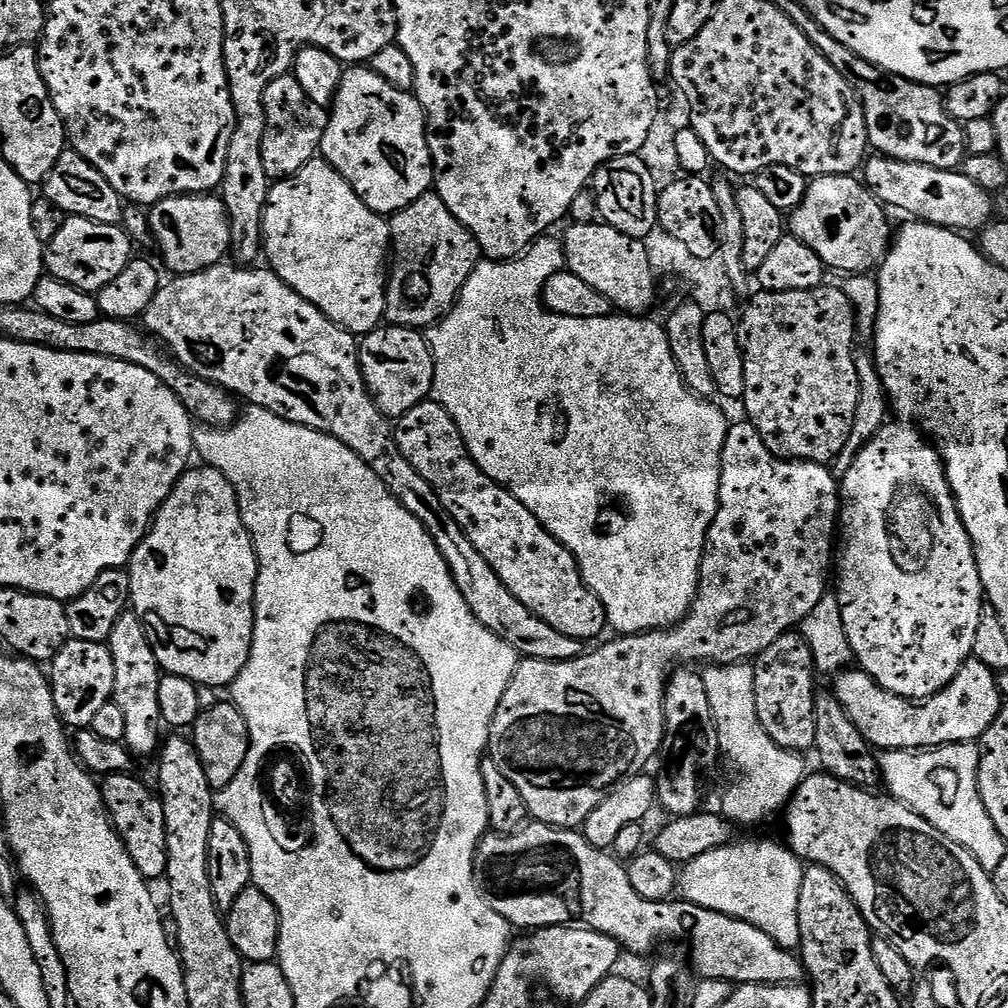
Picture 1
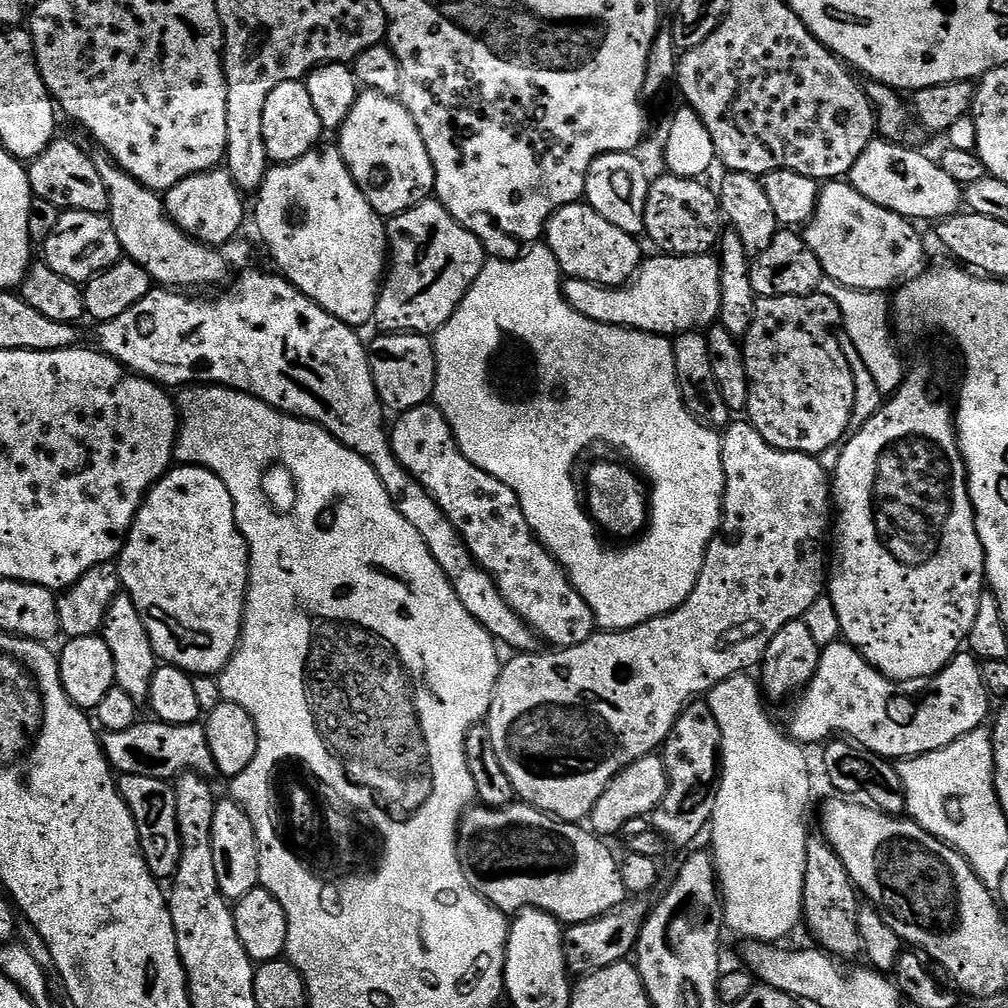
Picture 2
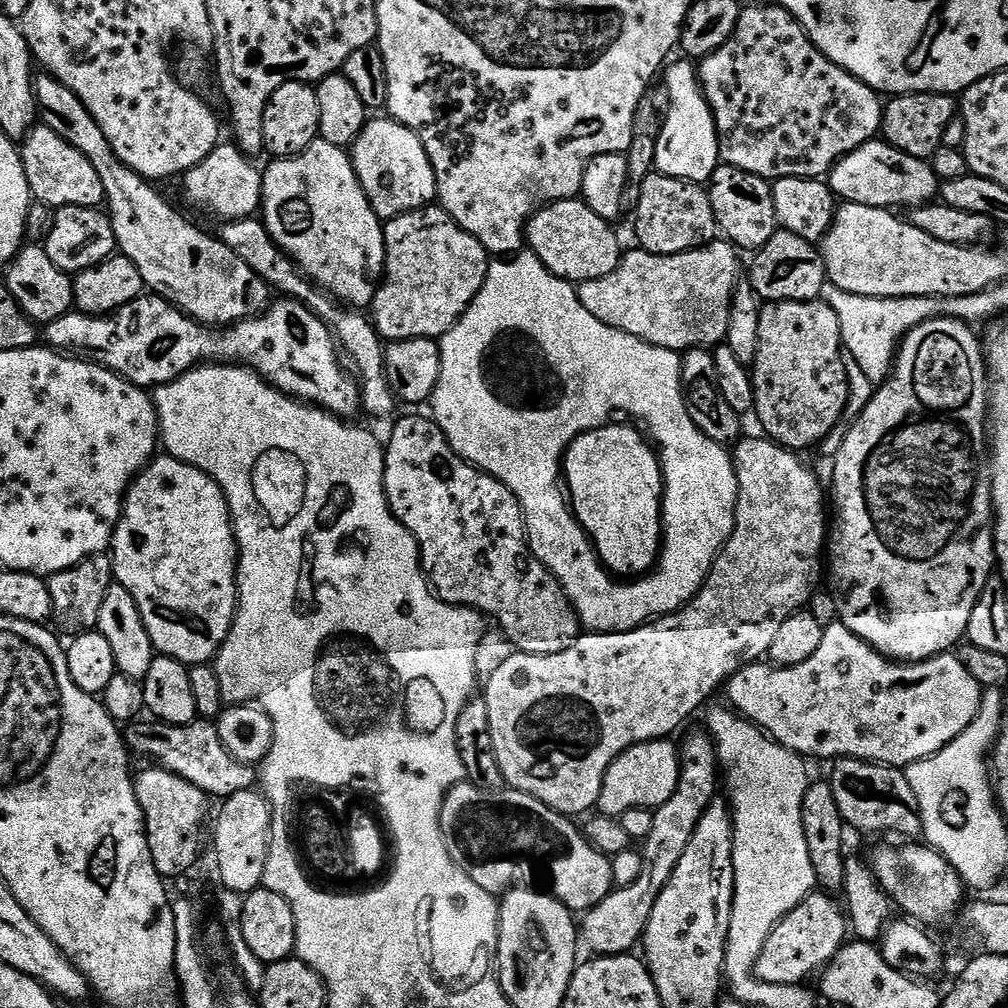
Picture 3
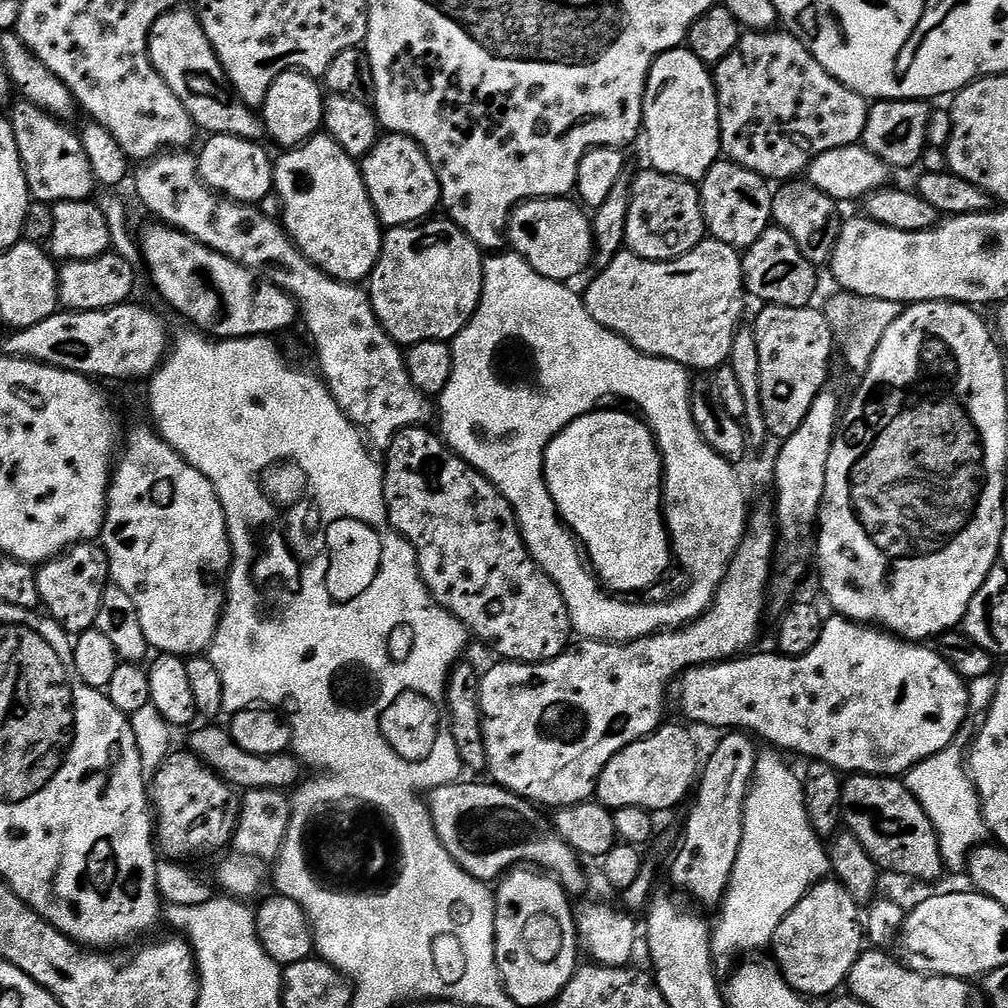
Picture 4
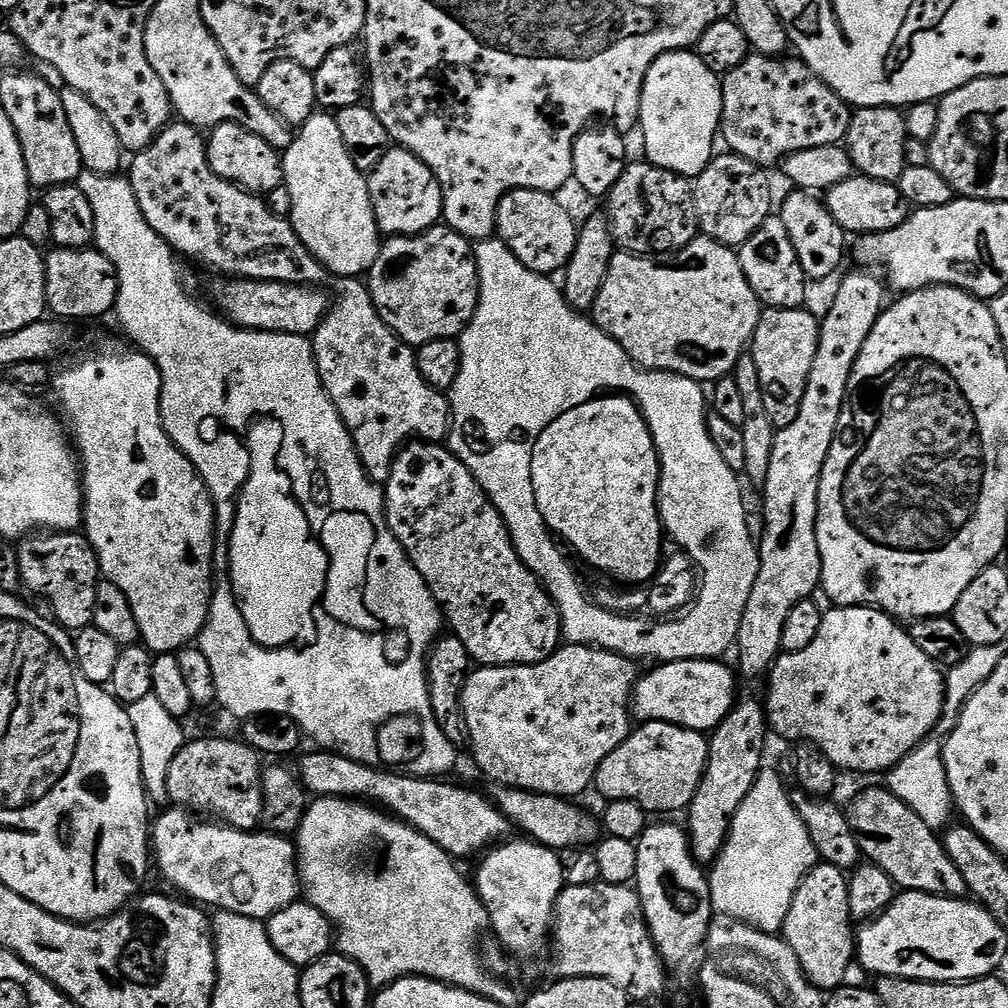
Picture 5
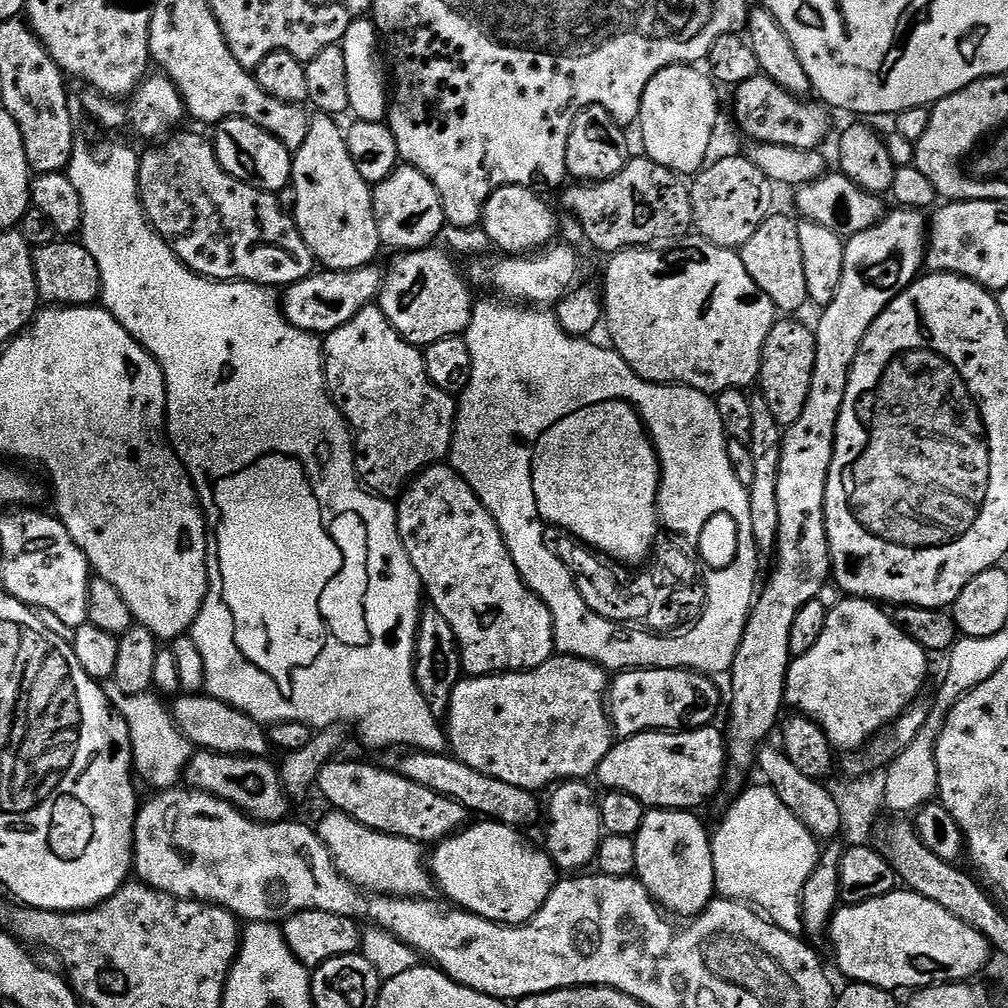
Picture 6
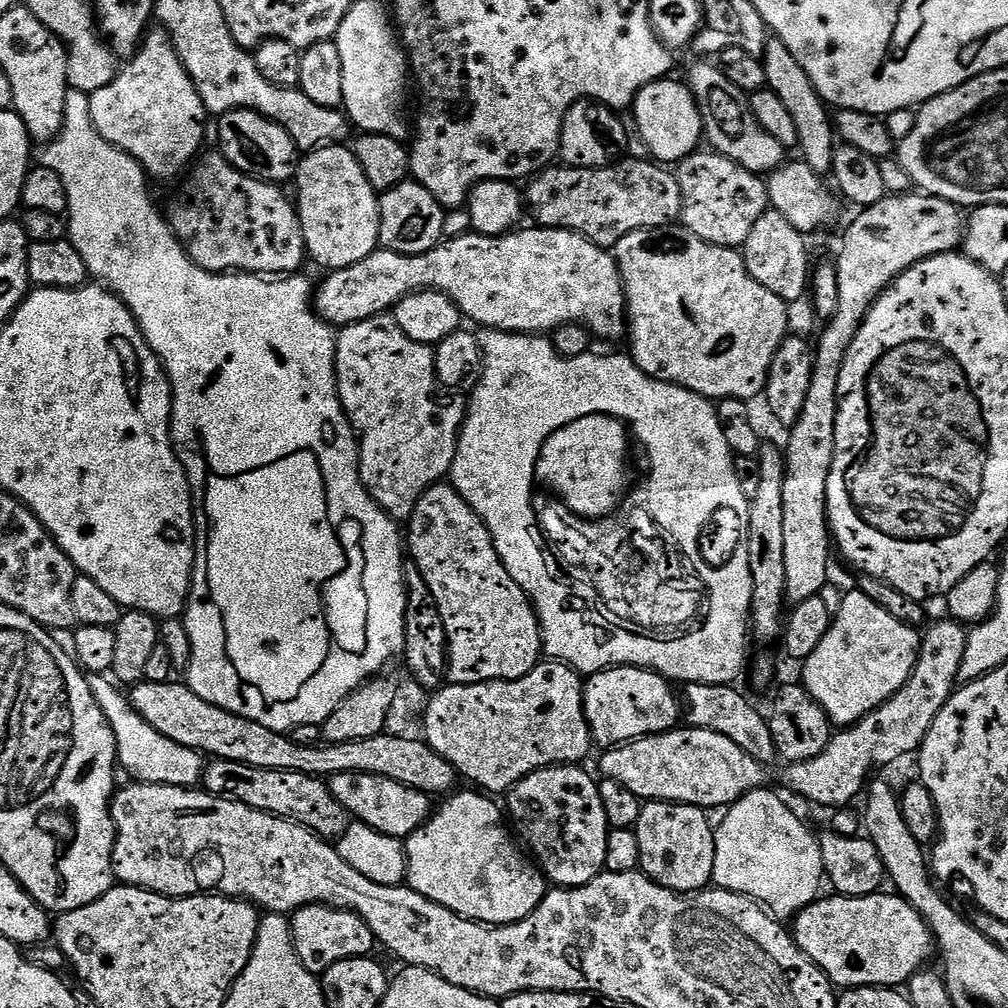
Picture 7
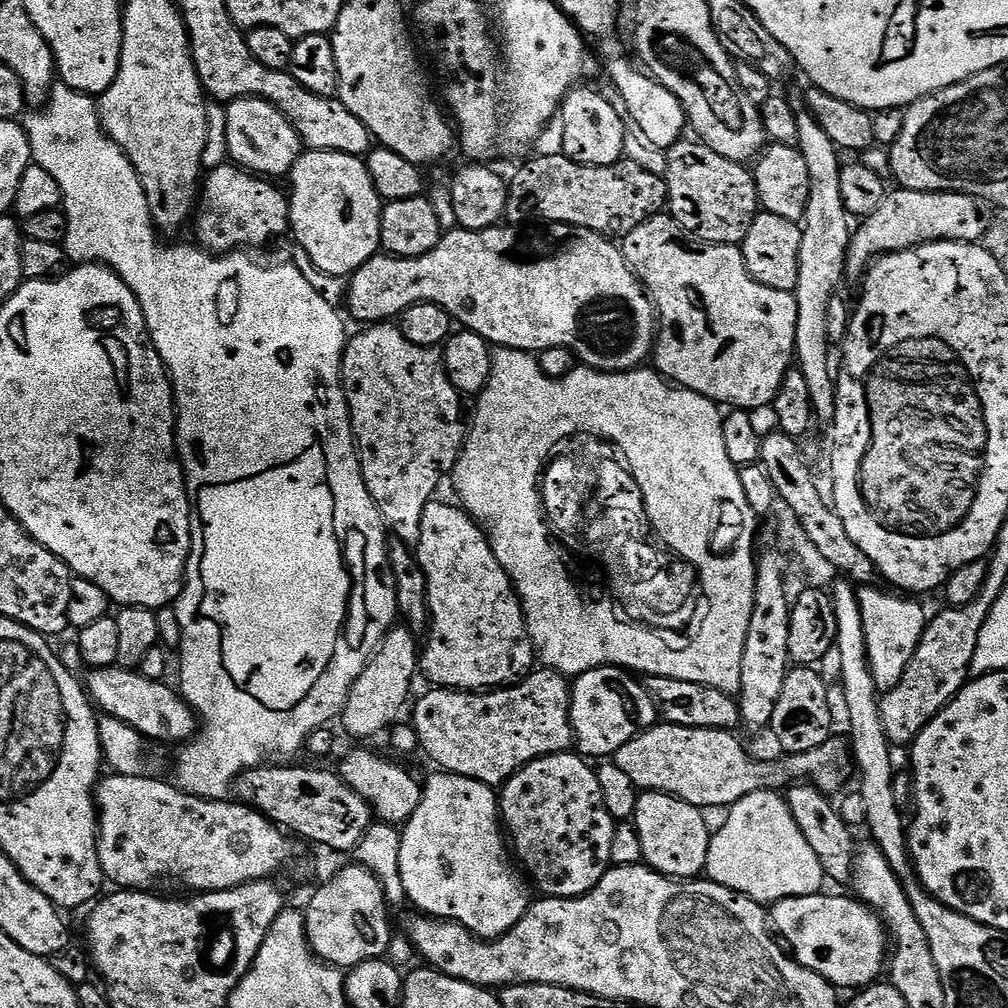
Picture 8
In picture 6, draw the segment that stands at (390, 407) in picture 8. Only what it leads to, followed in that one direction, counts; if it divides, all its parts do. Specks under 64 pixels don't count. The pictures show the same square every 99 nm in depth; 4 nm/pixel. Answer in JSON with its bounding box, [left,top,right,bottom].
[322,303,457,501]

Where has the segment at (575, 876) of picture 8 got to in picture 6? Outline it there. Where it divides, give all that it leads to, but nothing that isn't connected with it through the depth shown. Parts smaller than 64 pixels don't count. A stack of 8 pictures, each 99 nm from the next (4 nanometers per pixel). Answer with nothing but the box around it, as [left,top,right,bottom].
[542,780,602,874]

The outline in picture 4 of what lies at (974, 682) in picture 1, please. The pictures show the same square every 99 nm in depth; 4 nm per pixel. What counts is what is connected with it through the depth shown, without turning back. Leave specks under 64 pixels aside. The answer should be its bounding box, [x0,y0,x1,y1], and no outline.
[674,614,970,778]

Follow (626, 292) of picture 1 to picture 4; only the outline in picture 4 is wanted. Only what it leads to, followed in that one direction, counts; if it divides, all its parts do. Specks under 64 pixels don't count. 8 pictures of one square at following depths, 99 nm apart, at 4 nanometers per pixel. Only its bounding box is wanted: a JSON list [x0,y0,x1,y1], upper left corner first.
[506,198,592,282]

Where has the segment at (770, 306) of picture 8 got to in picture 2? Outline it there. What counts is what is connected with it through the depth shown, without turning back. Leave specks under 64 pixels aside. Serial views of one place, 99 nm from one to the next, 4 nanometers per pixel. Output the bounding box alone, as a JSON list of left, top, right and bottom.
[562,254,722,338]

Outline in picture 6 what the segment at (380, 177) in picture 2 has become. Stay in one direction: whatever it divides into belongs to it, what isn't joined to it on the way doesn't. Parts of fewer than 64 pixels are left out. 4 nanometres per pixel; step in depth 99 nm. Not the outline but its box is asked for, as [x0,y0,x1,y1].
[372,163,446,252]

